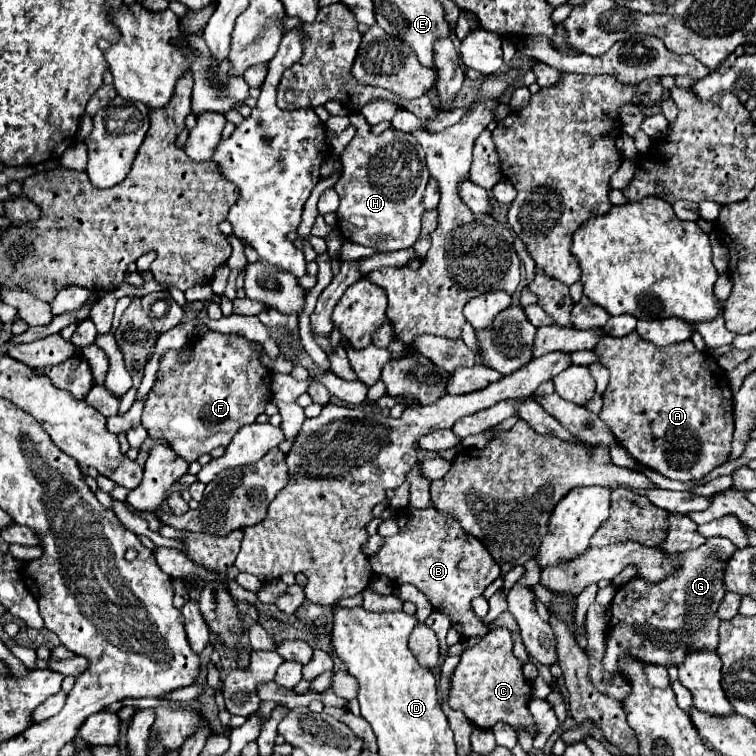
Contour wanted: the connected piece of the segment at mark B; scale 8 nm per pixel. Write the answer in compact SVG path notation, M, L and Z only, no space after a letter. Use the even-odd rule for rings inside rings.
M413 506L397 510L401 532L385 538L383 548L369 558L375 574L387 576L391 582L411 582L417 586L435 610L451 618L451 626L467 640L473 636L485 636L489 626L473 614L471 600L479 598L483 590L499 578L499 564L491 558L487 548L475 536L463 532L459 522L451 516L439 514L433 506L417 510Z

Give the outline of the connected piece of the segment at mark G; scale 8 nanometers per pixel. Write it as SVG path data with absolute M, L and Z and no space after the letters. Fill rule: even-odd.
M709 538L707 544L691 552L679 552L671 560L679 560L679 572L659 580L659 584L647 584L639 576L617 588L611 602L611 620L605 636L605 656L601 660L603 670L621 676L621 656L631 656L643 664L679 666L683 660L703 648L717 650L719 646L719 616L717 608L725 596L723 572L727 560L739 548L727 538Z

